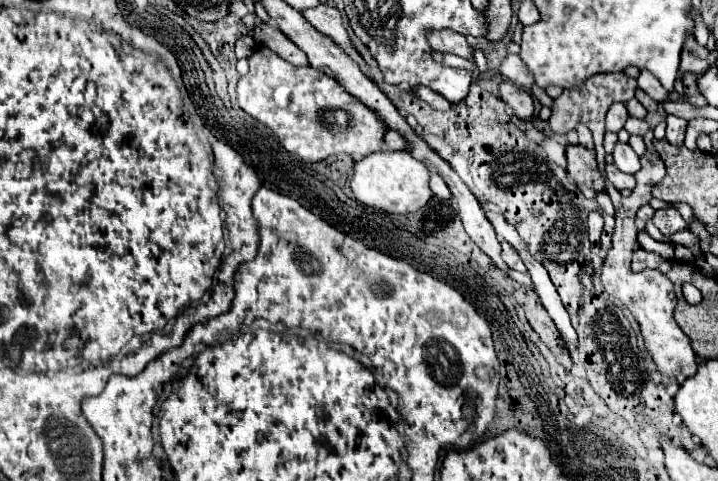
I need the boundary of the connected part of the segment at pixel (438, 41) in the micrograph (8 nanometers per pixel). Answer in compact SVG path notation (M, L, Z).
M430 30L430 34L426 34L426 40L438 52L452 52L462 58L472 56L472 48L468 46L466 38L454 30Z

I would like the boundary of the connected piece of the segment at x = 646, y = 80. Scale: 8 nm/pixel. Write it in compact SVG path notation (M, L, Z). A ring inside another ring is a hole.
M640 72L640 76L638 76L638 88L642 88L656 102L662 102L662 100L668 98L668 92L662 88L662 84L650 72Z

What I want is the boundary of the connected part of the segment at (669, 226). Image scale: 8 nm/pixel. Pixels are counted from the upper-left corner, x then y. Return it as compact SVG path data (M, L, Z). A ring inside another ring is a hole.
M672 206L668 208L662 208L662 210L656 210L654 218L652 218L652 224L664 234L664 236L672 236L680 230L686 228L686 220L678 214L678 210L674 210Z

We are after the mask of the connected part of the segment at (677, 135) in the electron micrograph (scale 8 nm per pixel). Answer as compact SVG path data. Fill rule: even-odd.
M668 116L666 118L666 140L670 144L680 146L684 142L684 130L686 130L686 120L676 118L676 116Z

